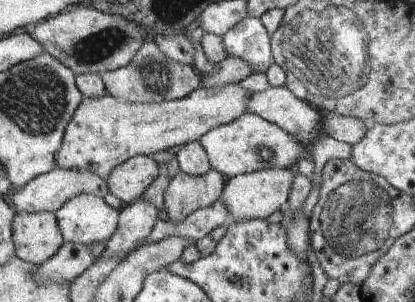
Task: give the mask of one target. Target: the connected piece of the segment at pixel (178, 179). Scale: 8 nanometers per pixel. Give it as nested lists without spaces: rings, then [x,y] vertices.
[[[210,169],[204,176],[178,173],[170,179],[164,192],[161,217],[172,224],[182,224],[197,210],[208,208],[221,198],[227,178],[219,170]]]

